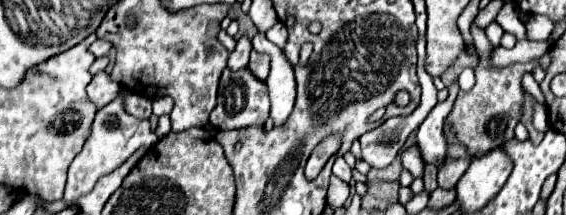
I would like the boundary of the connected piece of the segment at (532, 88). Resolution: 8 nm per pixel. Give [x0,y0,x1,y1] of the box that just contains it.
[522,73,546,106]

